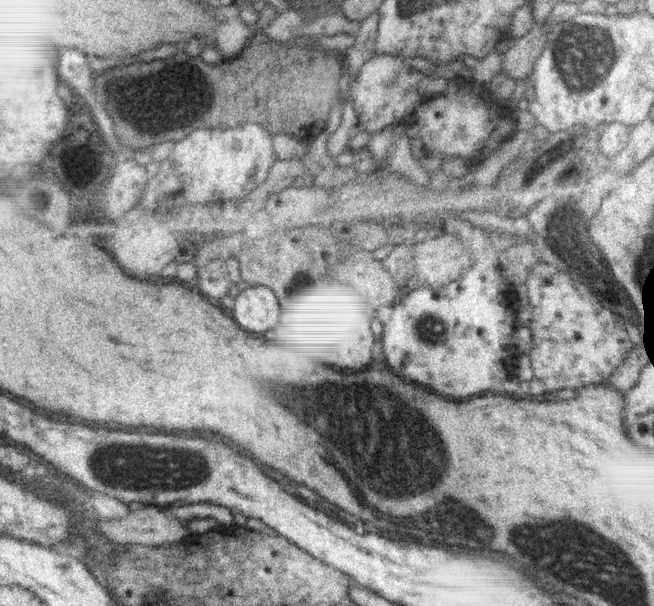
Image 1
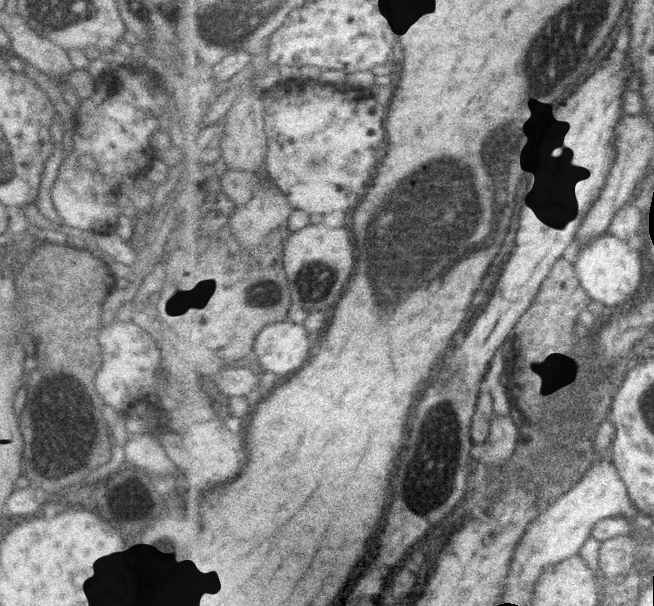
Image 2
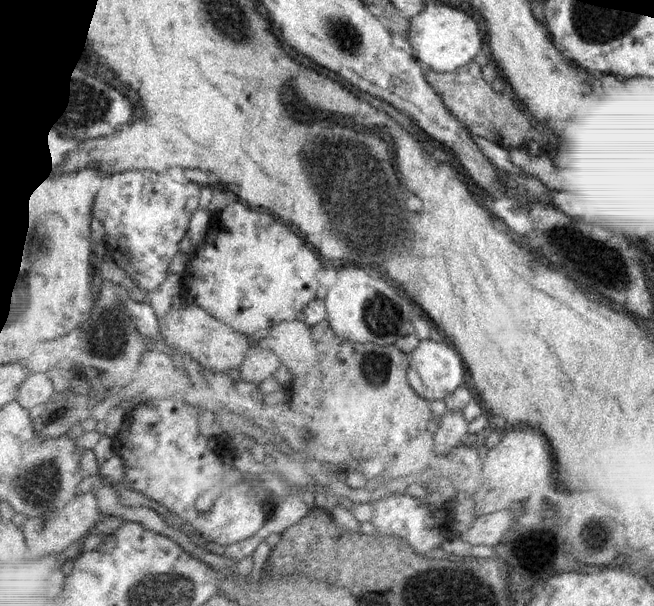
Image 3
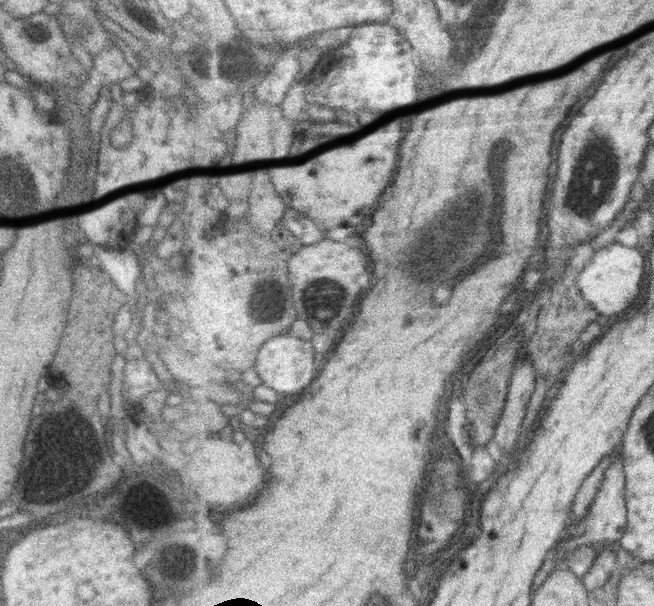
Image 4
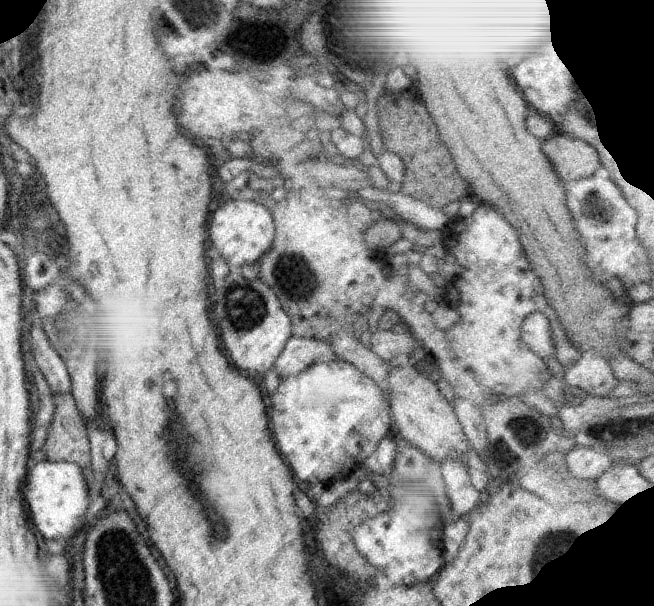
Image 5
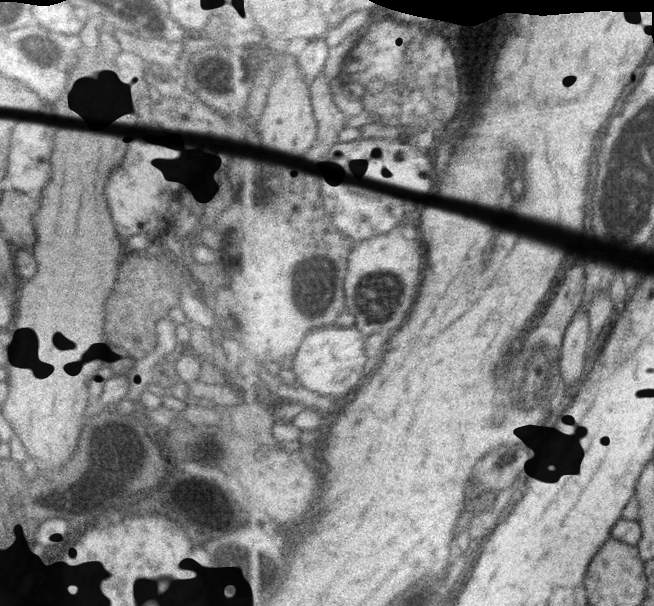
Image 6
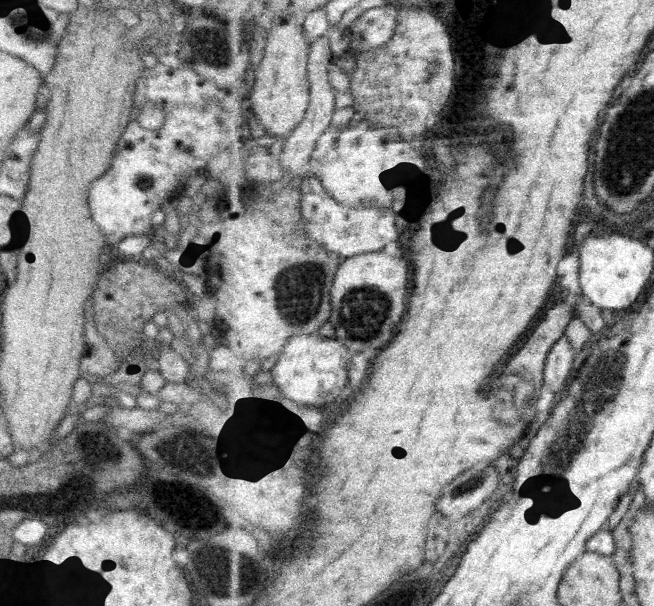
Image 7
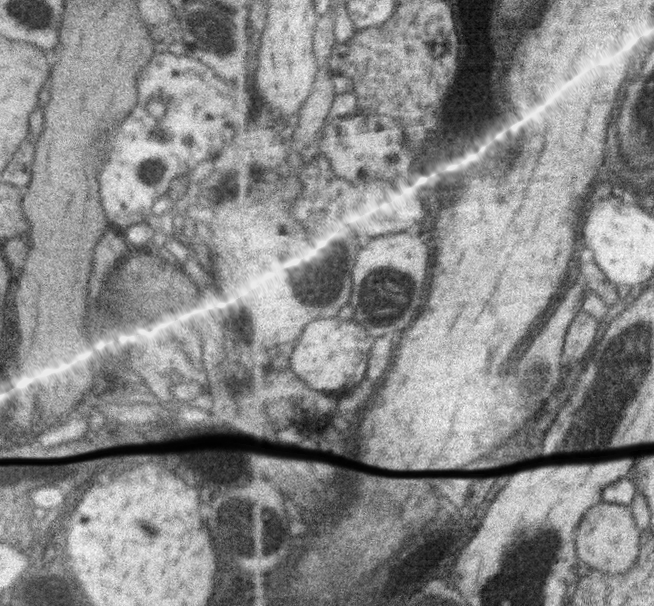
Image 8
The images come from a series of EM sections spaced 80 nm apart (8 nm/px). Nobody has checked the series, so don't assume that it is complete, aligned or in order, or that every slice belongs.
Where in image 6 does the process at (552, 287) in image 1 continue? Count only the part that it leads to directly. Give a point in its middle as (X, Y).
(379, 55)

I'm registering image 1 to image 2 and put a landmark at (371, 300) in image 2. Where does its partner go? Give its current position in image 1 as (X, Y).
(306, 388)

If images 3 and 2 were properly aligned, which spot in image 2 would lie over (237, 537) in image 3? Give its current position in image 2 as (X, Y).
(62, 205)

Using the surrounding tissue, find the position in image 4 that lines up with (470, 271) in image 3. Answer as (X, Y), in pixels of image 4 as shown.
(391, 370)

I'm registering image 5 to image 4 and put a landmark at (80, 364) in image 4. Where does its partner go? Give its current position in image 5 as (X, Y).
(399, 116)

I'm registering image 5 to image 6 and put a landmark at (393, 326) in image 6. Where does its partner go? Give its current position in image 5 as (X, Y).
(213, 290)

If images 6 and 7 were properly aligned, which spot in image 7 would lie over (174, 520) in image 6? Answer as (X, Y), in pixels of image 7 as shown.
(155, 523)

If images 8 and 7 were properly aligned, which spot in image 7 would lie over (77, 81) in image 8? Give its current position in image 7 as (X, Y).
(71, 91)

